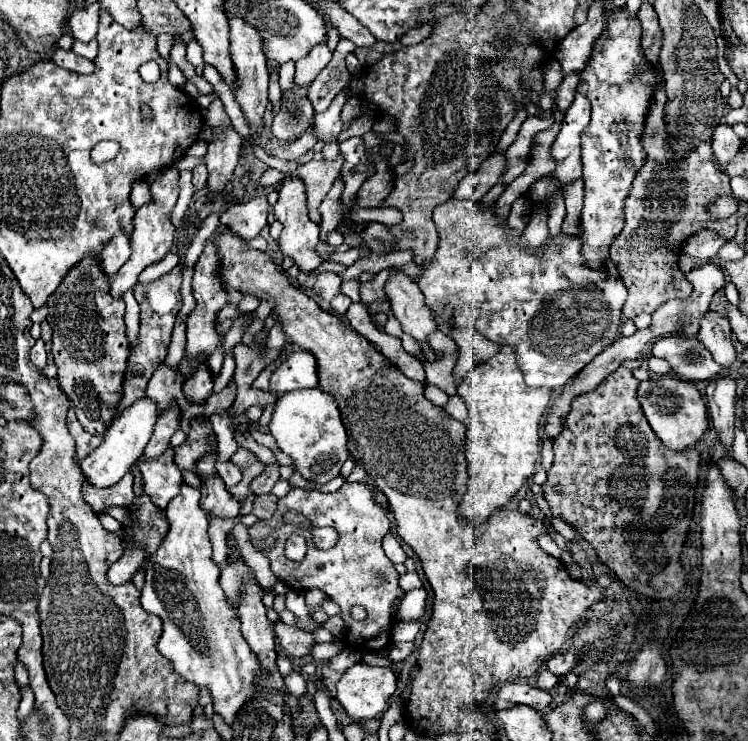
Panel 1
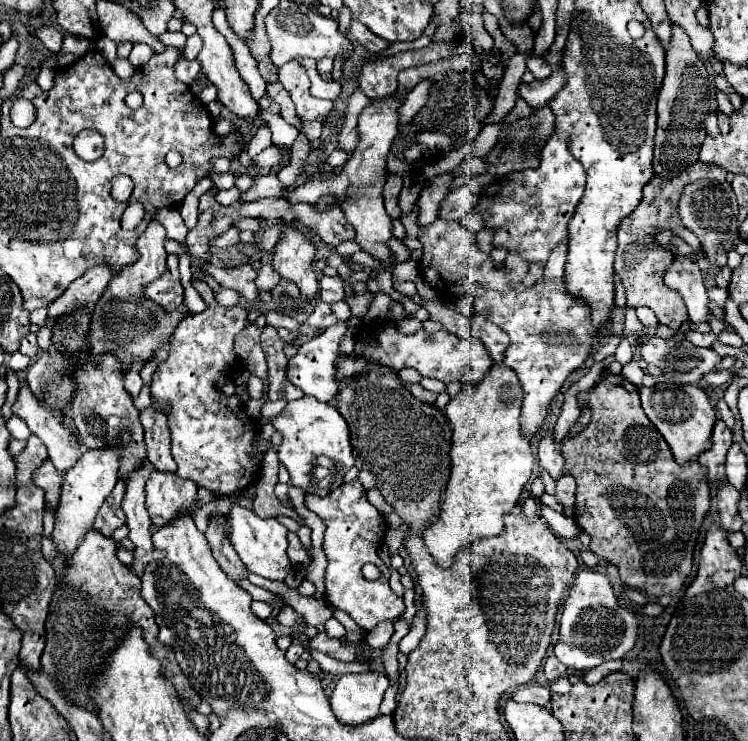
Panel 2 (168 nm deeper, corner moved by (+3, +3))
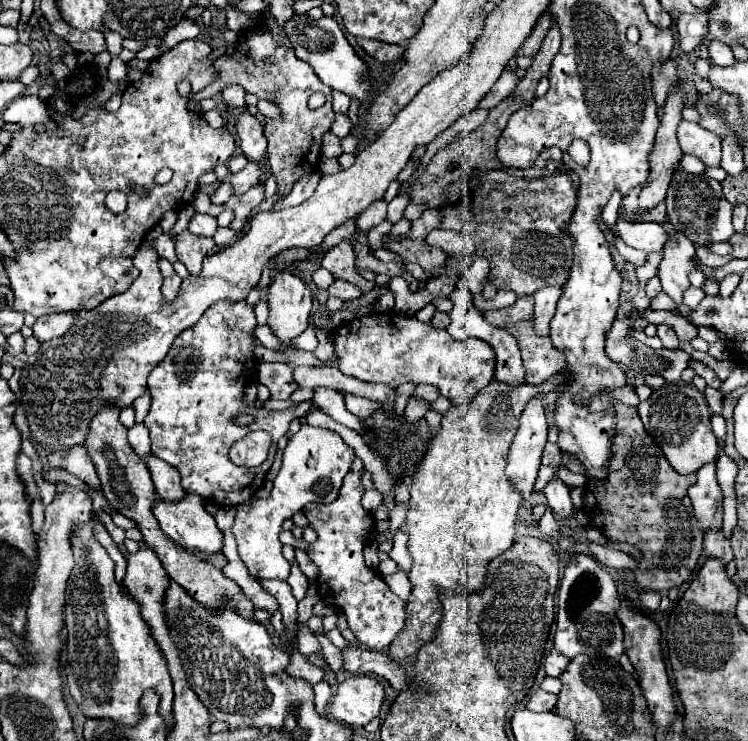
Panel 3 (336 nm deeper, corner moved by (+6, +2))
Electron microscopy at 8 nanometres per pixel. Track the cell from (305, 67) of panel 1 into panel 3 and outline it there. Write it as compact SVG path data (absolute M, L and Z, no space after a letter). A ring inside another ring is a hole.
M328 132L328 134L324 134L324 140L322 140L322 154L326 156L326 158L338 158L340 154L342 154L342 148L340 148L340 140L338 140L338 136L334 136L332 132Z

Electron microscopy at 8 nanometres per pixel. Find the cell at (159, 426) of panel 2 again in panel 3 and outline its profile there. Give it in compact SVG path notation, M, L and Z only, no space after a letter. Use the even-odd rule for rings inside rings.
M148 454L146 456L146 466L152 474L154 486L156 486L156 494L164 500L180 500L180 496L184 496L184 490L180 486L180 472L176 472L176 468L172 468L170 464L166 464L164 460Z

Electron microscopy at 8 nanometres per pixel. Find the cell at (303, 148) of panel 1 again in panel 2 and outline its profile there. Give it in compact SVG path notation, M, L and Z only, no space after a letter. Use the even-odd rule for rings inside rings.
M271 145L271 147L267 147L265 151L261 151L255 159L253 159L253 163L255 163L255 167L275 167L277 163L279 163L279 159L281 159L281 151L279 151L279 147L275 147L275 145Z

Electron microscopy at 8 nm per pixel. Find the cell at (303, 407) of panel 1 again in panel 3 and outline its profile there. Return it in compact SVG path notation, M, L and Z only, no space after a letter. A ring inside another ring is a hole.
M302 424L302 428L288 440L284 448L282 468L274 478L270 498L268 500L256 498L250 510L238 508L236 512L232 532L236 536L240 560L248 568L250 576L258 580L274 580L274 578L286 580L290 576L290 564L282 556L282 544L278 540L282 532L282 522L310 502L324 502L324 504L334 502L338 498L338 490L354 458L356 458L354 448L350 448L340 434L326 428L314 428L310 424Z

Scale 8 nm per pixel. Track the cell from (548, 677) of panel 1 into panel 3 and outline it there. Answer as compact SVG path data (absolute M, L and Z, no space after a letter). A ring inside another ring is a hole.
M552 650L548 656L546 656L546 662L544 662L544 668L546 668L546 674L548 676L560 676L564 672L564 668L568 666L568 658L566 656L560 656L556 650Z

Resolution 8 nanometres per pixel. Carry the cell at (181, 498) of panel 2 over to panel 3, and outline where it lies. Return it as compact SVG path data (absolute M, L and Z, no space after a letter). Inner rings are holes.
M188 492L184 494L182 500L178 502L166 502L166 500L156 500L152 506L152 514L156 516L162 532L172 538L180 546L188 548L198 548L202 552L220 552L222 550L222 532L216 528L216 520L204 510L204 498Z

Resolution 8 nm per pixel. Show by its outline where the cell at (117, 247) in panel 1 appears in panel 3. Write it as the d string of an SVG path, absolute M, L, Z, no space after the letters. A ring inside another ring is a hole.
M56 312L56 314L46 314L40 316L36 320L36 324L32 326L36 338L40 342L48 342L54 338L60 338L68 332L68 328L72 326L72 322L76 320L76 312Z

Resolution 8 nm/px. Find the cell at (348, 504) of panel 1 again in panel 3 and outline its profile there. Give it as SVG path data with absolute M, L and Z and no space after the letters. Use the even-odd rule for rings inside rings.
M360 472L346 474L340 494L334 502L308 504L304 508L310 526L316 528L318 534L318 540L310 544L308 554L320 570L316 580L320 600L324 604L336 606L338 612L346 616L348 626L360 644L364 644L370 650L382 650L390 646L396 634L404 628L406 604L396 594L392 594L388 584L376 572L372 572L364 564L362 550L376 534L376 520L372 512L362 508L362 494L364 488L360 484Z

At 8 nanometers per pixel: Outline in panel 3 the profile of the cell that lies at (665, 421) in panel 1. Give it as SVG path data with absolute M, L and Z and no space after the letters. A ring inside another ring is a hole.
M676 382L672 390L668 386L654 390L648 400L638 404L638 414L644 422L644 428L662 448L670 466L678 474L692 474L700 466L718 458L718 442L710 426L710 408L704 392L700 392L694 384Z

